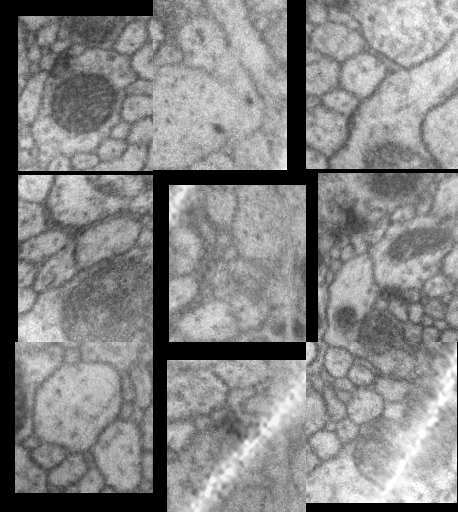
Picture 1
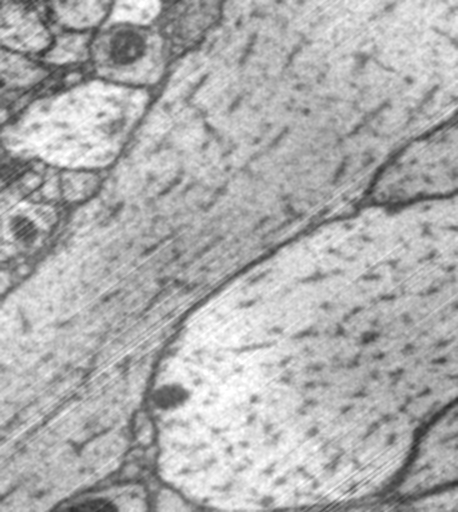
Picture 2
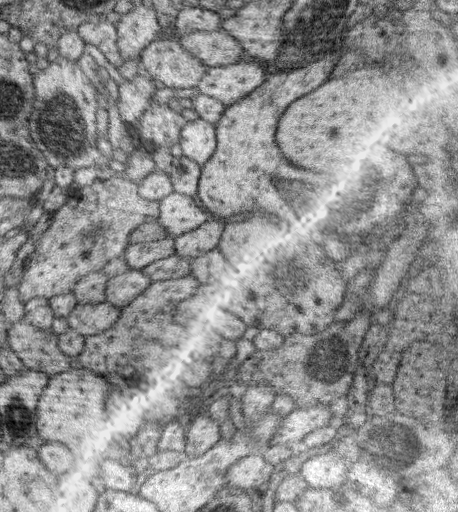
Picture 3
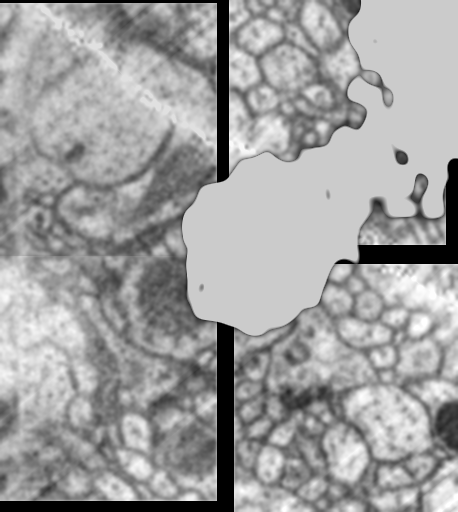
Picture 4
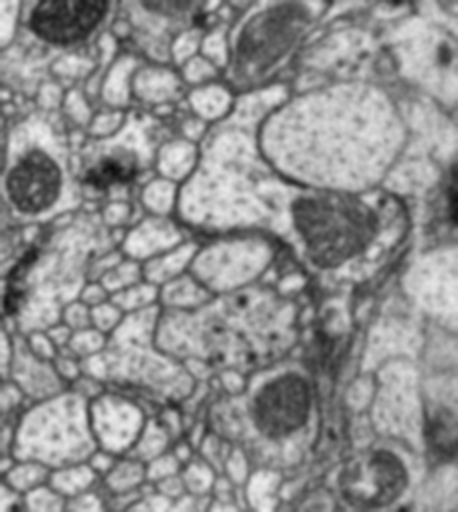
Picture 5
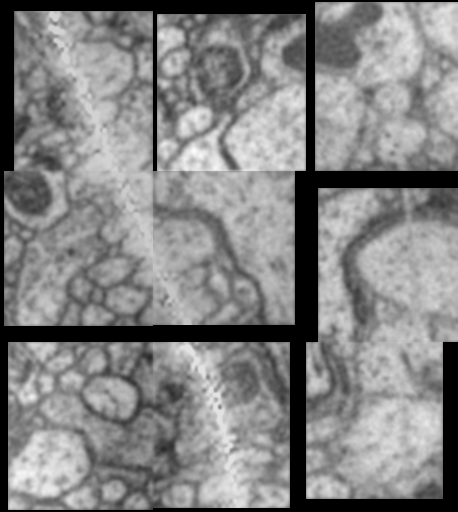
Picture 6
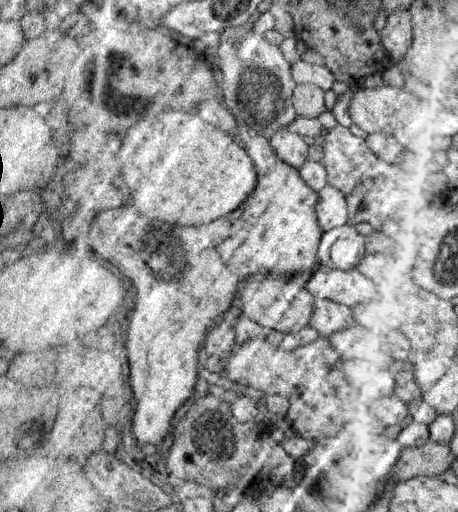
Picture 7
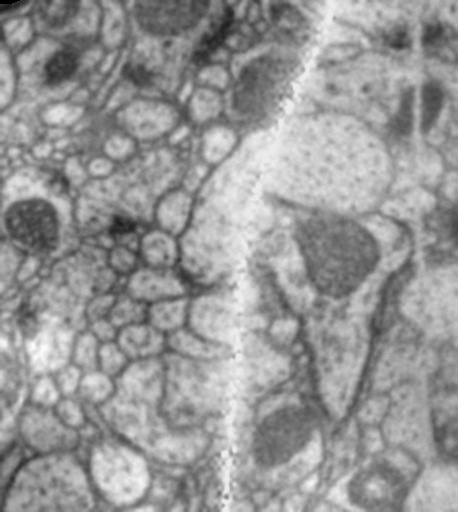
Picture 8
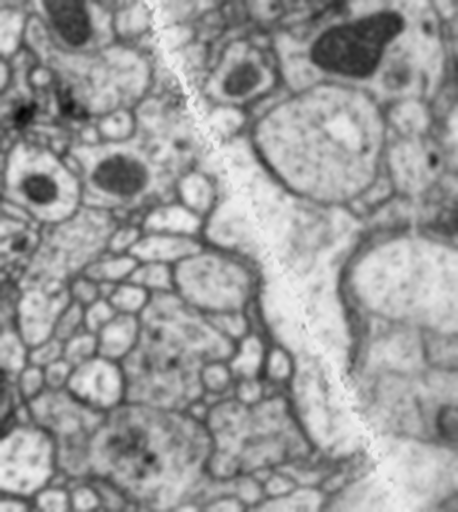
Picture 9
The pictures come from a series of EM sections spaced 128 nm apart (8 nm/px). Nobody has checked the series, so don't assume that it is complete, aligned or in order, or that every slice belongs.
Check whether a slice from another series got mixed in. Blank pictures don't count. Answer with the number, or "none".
2

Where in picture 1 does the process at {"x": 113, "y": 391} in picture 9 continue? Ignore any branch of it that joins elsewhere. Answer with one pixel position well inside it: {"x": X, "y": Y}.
{"x": 119, "y": 453}

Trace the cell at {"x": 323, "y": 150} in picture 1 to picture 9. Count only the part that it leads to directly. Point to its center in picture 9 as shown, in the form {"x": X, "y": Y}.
{"x": 196, "y": 191}

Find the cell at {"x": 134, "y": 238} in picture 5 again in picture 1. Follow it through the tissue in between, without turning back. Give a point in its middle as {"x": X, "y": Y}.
{"x": 22, "y": 221}

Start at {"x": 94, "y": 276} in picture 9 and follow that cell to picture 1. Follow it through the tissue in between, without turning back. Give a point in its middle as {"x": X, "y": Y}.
{"x": 138, "y": 107}

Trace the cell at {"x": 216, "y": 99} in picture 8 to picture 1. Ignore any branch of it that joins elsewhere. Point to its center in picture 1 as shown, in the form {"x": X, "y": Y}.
{"x": 337, "y": 42}

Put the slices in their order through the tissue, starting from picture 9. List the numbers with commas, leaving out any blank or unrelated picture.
9, 6, 7, 8, 5, 3, 4, 1

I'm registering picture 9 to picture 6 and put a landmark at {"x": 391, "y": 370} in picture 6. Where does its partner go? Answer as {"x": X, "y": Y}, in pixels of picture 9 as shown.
{"x": 405, "y": 411}

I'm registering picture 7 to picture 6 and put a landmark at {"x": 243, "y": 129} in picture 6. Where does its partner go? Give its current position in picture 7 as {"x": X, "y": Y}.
{"x": 239, "y": 164}

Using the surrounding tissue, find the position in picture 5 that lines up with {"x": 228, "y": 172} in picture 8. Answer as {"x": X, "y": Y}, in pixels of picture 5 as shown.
{"x": 227, "y": 137}

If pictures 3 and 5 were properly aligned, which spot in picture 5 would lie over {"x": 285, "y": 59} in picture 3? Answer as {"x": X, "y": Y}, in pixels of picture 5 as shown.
{"x": 244, "y": 68}

